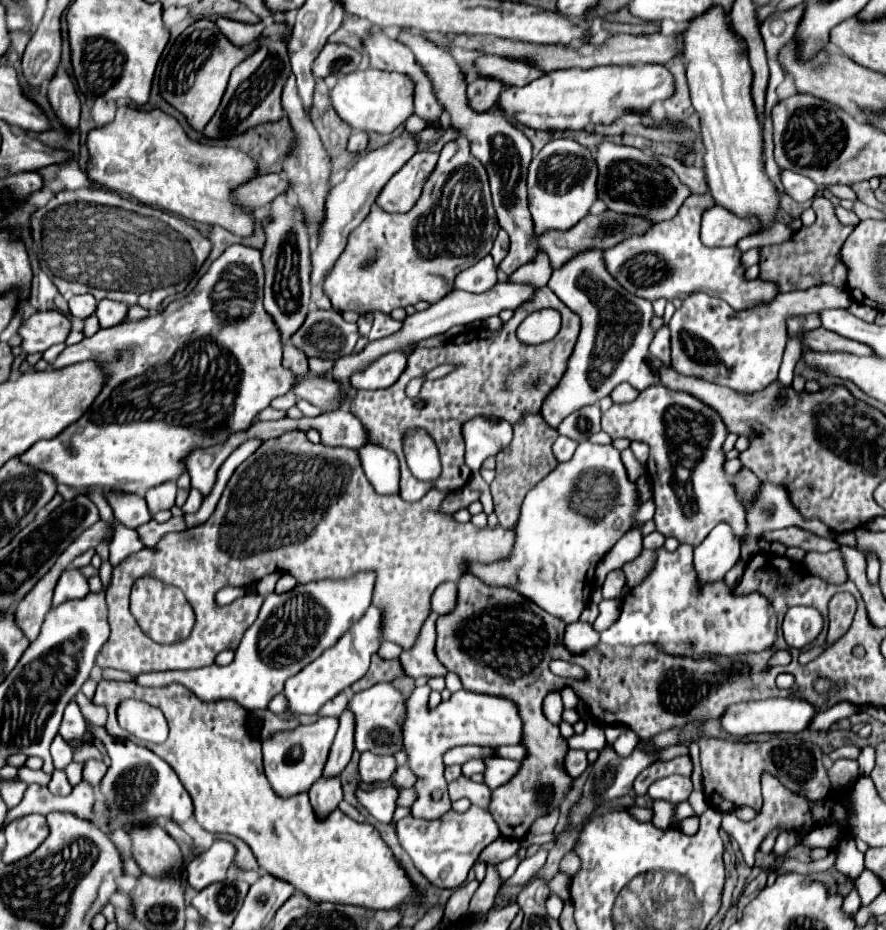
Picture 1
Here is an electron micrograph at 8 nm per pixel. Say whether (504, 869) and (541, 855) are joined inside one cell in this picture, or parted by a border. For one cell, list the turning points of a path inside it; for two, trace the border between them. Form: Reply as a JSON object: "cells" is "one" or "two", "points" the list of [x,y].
{"cells":"two","points":[[505,885],[507,883],[507,880],[512,879],[513,874],[517,871],[520,862]]}

